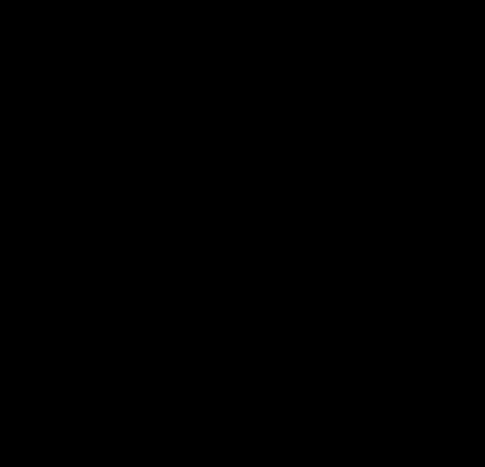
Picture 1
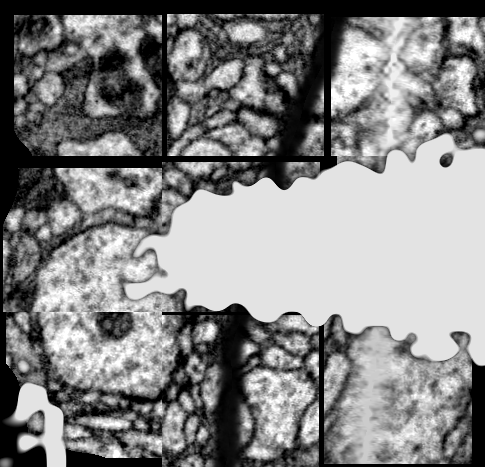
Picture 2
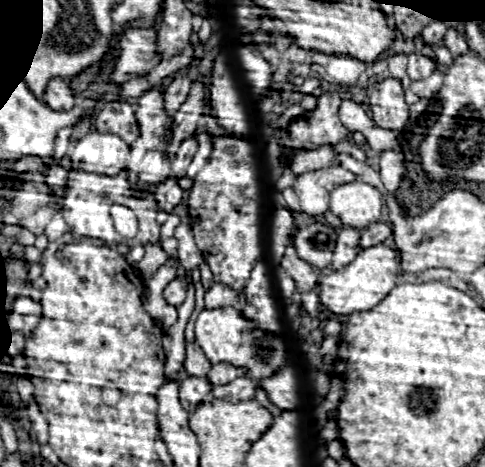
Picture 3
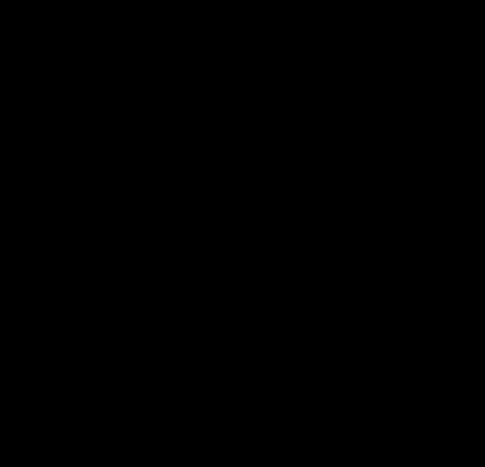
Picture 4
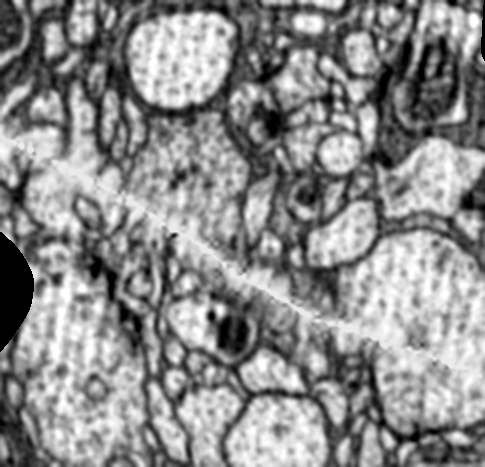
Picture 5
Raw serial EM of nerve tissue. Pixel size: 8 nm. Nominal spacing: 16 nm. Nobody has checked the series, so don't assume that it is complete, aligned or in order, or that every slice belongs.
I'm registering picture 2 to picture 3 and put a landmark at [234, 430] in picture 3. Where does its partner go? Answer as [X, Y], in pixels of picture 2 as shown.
[271, 398]

